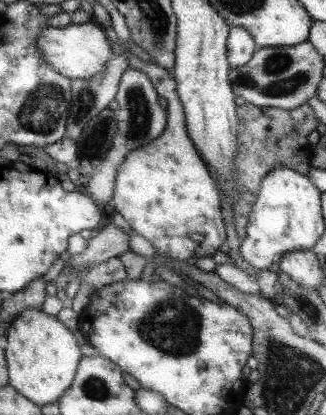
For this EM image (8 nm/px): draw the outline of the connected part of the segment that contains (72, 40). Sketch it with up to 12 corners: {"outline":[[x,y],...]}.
{"outline":[[90,23],[48,26],[34,48],[58,74],[98,75],[113,52]]}

